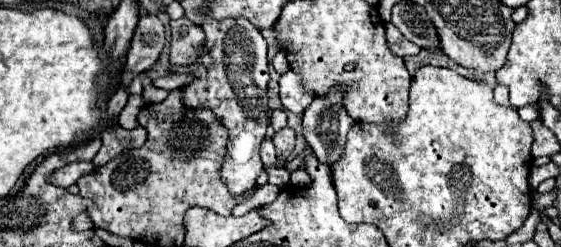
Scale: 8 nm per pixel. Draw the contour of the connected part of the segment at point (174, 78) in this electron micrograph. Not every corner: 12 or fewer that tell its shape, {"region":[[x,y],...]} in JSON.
{"region":[[192,72],[168,74],[154,80],[156,88],[174,90],[196,80]]}

